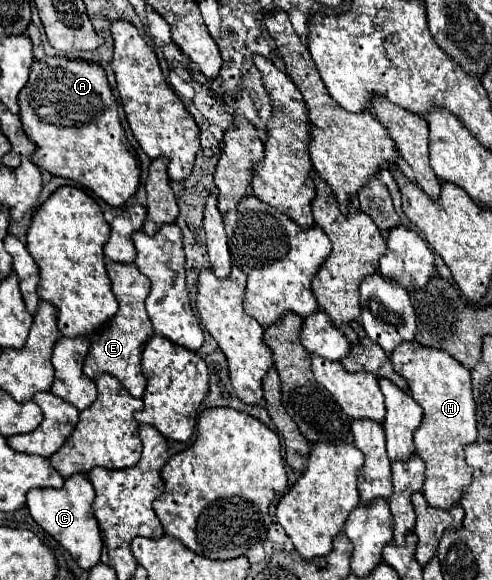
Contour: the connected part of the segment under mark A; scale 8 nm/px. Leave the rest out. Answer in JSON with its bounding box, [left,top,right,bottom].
[18,58,140,208]

